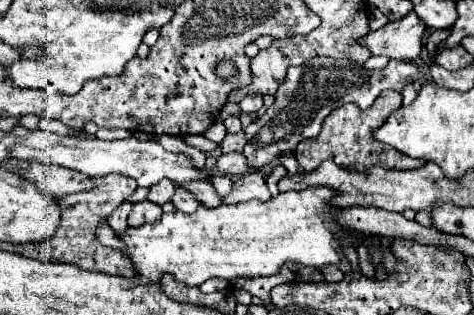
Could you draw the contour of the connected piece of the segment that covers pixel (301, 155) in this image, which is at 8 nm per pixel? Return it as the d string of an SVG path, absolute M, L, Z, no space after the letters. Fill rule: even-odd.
M382 92L376 98L376 102L366 110L360 110L356 104L344 104L344 106L336 108L324 120L322 130L316 138L304 140L302 144L298 144L298 148L296 148L298 166L304 172L312 172L324 160L334 160L334 164L338 164L342 168L354 168L354 170L366 170L370 166L382 166L388 170L416 170L420 166L424 166L426 160L416 160L416 158L404 156L402 152L396 152L394 148L380 144L372 136L372 132L384 124L384 118L388 118L392 114L392 110L396 110L400 106L402 106L402 94L400 92Z

